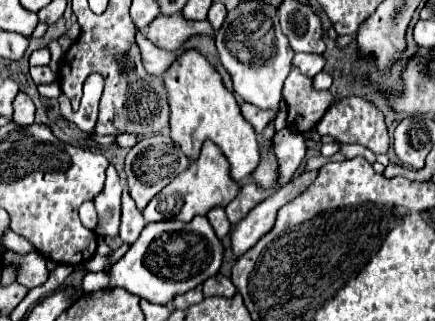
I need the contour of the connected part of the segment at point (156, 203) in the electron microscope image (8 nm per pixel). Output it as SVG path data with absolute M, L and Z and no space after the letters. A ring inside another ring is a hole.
M204 142L198 158L192 160L188 170L178 174L152 202L144 208L146 222L160 222L160 220L180 220L190 222L194 216L204 216L210 208L222 206L226 208L236 194L240 192L240 182L230 178L230 166L220 148L214 142Z

